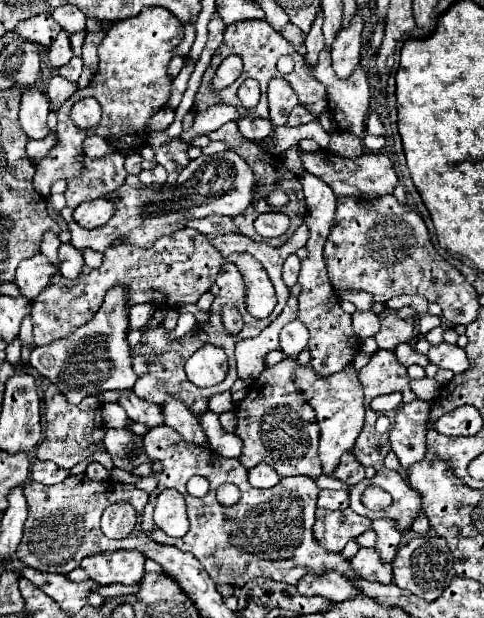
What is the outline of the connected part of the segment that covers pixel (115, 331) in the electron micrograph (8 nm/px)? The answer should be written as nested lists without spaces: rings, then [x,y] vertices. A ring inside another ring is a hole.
[[[120,285],[110,289],[106,294],[100,311],[94,319],[80,327],[66,339],[58,339],[44,347],[34,347],[30,353],[30,365],[66,395],[70,403],[82,401],[82,387],[86,393],[98,393],[106,389],[132,389],[138,375],[132,369],[130,349],[128,349],[128,309],[126,309],[126,289]],[[116,292],[116,294],[114,294]]]

